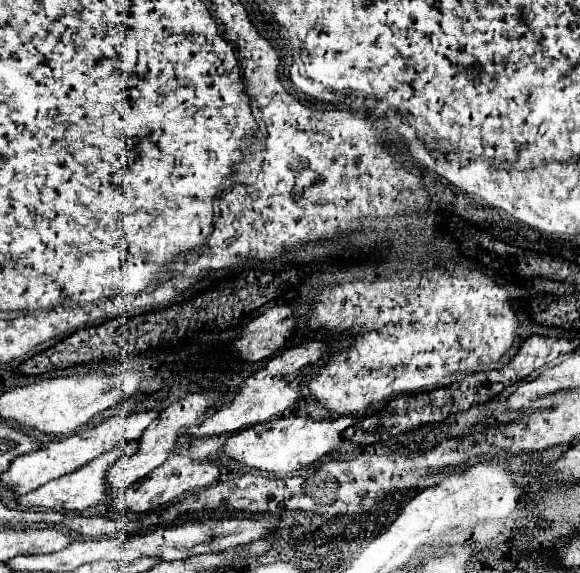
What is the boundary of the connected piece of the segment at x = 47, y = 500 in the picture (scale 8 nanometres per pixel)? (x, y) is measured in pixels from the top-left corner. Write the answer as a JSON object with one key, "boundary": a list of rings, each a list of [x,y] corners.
{"boundary":[[[137,441],[125,443],[125,447],[119,445],[119,447],[115,447],[115,449],[107,451],[107,453],[103,453],[103,455],[99,455],[99,457],[93,459],[91,463],[79,467],[77,471],[73,471],[73,473],[69,473],[69,475],[63,475],[63,477],[59,477],[59,479],[55,479],[55,481],[49,481],[49,483],[45,483],[43,487],[39,487],[39,489],[35,489],[35,491],[31,491],[31,493],[19,497],[19,499],[17,499],[17,505],[19,505],[19,507],[41,507],[41,509],[59,511],[59,513],[81,513],[83,509],[87,509],[87,507],[91,507],[91,505],[97,505],[97,503],[109,493],[109,491],[107,491],[107,485],[103,483],[103,475],[107,473],[107,467],[109,467],[119,455],[123,455],[123,453],[125,453],[125,455],[135,455],[137,447],[139,447]]]}

